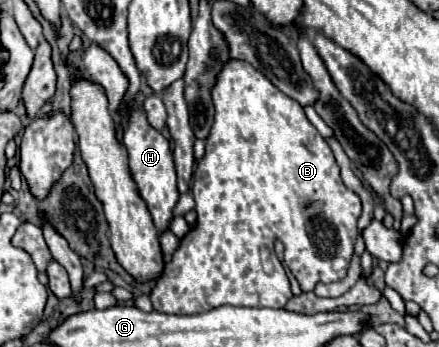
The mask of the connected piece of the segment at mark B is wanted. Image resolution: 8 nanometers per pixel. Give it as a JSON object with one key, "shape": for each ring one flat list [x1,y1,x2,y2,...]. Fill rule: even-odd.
{"shape":[[243,60,227,62,227,66,223,66,223,70,219,72,219,78,215,80,215,86,211,90,211,98,213,98,213,106,215,106,215,124,211,128,211,134,207,138,207,142,205,142,205,156,203,156,203,160,197,162,197,170,193,174,193,188,191,188,195,204,197,204,195,206,197,224,193,228,193,234,189,232,181,240,179,248,173,252,171,264,167,264,165,272,161,272,161,276,157,278,157,284,149,294,149,298,153,302,153,308,157,312,165,312,165,314,199,314,199,312,207,312,207,310,213,310,213,308,223,306,223,304,229,304,229,306,255,306,255,308,283,308,285,302,293,294,291,294,291,288,289,288,287,274,285,274,283,266,279,264,279,260,277,260,277,256,273,252,273,242,275,240,281,240,285,244,285,262,287,262,291,274,297,278,303,292,311,292,317,282,327,284,327,282,341,280,345,276,345,272,347,272,347,266,349,266,349,260,351,260,351,254,353,254,353,244,357,240,357,218,361,214,361,200,353,190,349,190,341,182,339,166,337,166,337,162,333,158,333,152,331,152,327,140,307,120,301,104,295,102,293,98,287,98,277,86,273,86,249,62,243,62]]}

